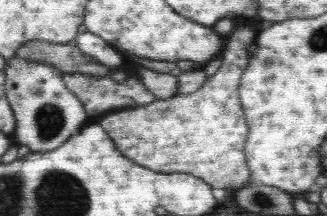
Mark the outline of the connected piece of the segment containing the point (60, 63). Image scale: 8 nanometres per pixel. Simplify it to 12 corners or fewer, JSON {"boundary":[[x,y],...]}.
{"boundary":[[30,41],[17,57],[40,61],[62,75],[109,76],[106,66],[68,43]]}

